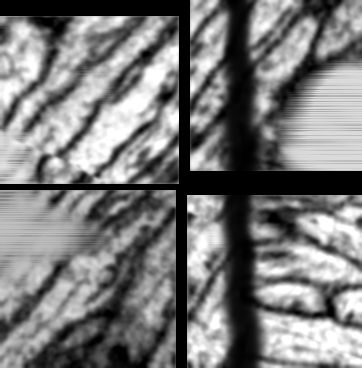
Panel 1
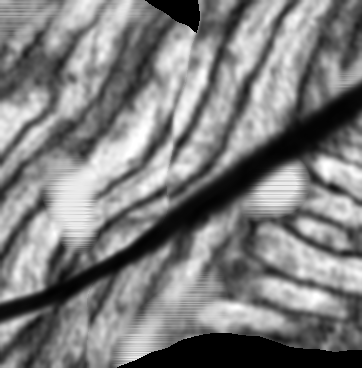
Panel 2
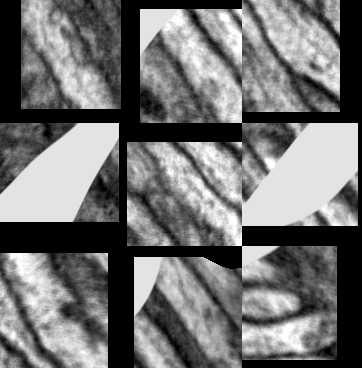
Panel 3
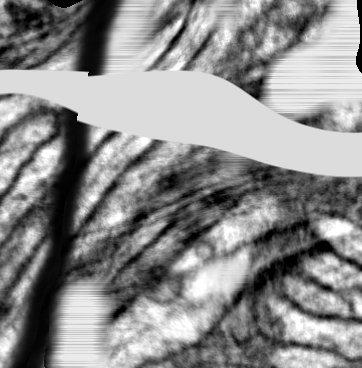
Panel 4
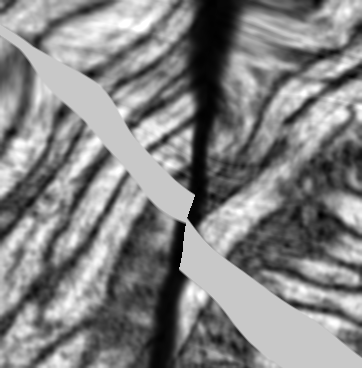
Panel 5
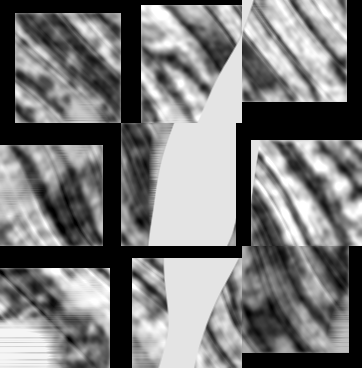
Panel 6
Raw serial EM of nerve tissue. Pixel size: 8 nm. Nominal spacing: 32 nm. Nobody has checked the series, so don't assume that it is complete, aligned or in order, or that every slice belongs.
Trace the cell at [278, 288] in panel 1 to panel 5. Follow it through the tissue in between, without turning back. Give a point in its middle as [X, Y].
[311, 268]

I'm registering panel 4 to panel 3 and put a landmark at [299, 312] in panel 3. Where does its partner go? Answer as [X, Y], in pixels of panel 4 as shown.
[284, 295]

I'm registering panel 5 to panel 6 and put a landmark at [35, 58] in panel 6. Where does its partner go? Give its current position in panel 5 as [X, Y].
[306, 33]

